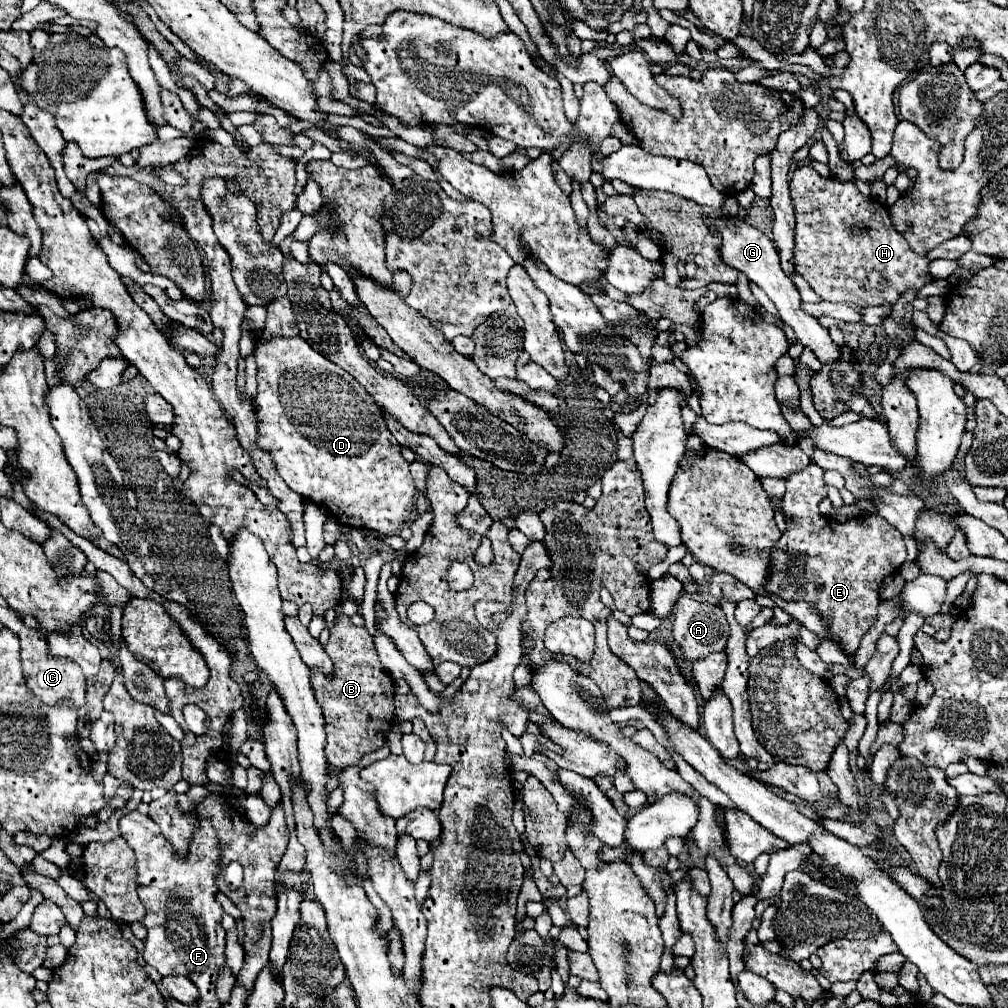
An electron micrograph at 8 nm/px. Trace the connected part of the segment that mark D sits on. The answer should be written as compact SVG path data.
M253 331L253 339L257 361L257 395L253 407L259 421L259 449L271 453L277 473L291 491L325 507L339 525L395 535L415 511L417 489L409 475L409 463L401 455L401 445L387 429L373 397L347 371L319 355L299 335L265 341L263 331Z

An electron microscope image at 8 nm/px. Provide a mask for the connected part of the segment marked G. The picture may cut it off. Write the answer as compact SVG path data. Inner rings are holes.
M711 217L711 221L707 221L711 225L711 231L721 235L721 245L719 245L719 255L723 257L725 265L729 265L731 269L737 269L741 273L745 273L749 277L749 281L757 283L767 295L769 299L777 305L781 319L795 331L799 343L807 349L811 349L815 353L815 357L823 363L823 365L835 365L841 359L841 351L839 347L831 341L827 329L809 313L805 313L801 309L801 297L797 287L793 285L793 281L783 273L781 263L779 263L779 255L775 249L775 243L759 229L747 225L743 219L735 221L735 227L727 227L727 221L723 217Z

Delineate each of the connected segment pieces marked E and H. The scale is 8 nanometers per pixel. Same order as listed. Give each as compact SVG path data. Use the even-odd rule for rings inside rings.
M809 465L803 473L795 473L795 477L787 479L787 491L783 497L783 515L787 521L787 531L771 551L771 593L779 593L779 597L799 597L801 601L811 601L823 617L827 619L827 627L831 633L839 637L845 647L845 653L853 655L859 647L859 641L867 633L867 629L875 623L879 599L879 585L885 577L895 575L903 561L907 559L907 549L903 535L887 523L877 513L859 515L847 523L837 523L819 513L819 503L827 497L827 483L823 481L823 469L817 465Z
M805 165L793 171L789 181L789 195L795 209L795 247L793 265L795 271L813 287L813 291L831 303L857 303L869 305L893 305L907 289L923 289L933 281L929 275L931 259L919 257L903 241L889 219L889 211L875 199L861 195L855 183L841 183L837 179L823 179L813 167Z

